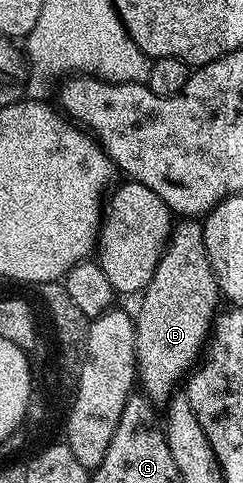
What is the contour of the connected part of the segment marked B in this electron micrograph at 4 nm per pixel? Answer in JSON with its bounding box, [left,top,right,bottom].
[133,217,218,401]

